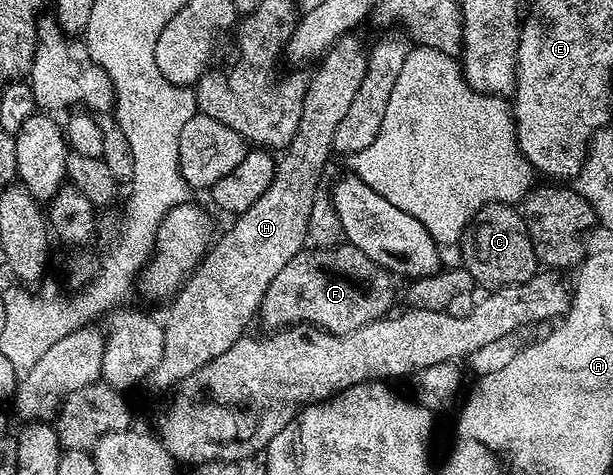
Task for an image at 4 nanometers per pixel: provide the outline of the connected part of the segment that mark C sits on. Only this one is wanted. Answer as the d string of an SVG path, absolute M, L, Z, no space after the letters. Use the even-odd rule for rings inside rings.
M487 204L473 221L473 230L464 232L461 241L463 248L462 267L468 268L476 285L483 290L504 288L510 284L524 284L541 265L533 250L529 230L523 221L523 213L518 207L509 204Z

